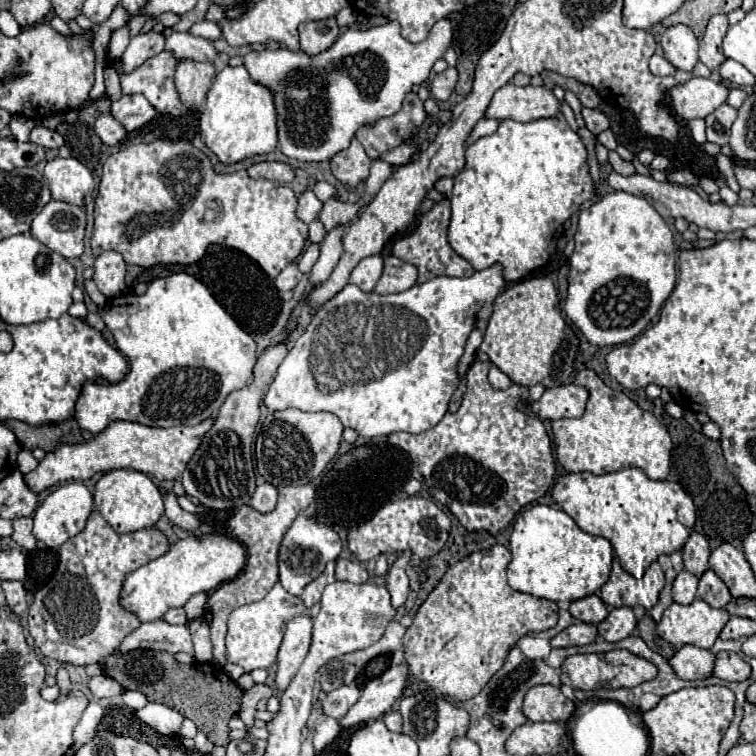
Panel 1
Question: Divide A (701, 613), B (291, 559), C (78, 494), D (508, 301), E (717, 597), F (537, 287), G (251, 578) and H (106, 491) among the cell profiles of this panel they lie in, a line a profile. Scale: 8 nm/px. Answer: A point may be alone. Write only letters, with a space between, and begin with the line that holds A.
A
B
C
D F
E
G
H

